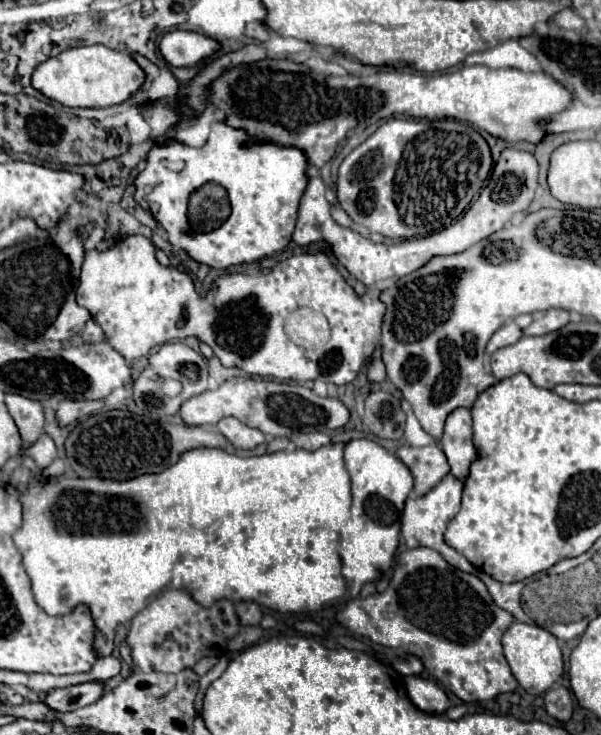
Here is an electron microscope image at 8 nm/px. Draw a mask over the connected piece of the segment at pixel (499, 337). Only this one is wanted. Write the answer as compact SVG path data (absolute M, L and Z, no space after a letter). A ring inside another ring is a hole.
M507 322L507 324L503 324L503 326L491 336L491 340L489 340L489 344L487 344L487 352L493 354L495 350L499 350L499 348L503 348L503 346L515 344L521 336L523 336L523 334L521 334L521 328L519 328L515 322Z

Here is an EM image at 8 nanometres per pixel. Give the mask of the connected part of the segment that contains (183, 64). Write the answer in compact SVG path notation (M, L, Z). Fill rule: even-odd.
M171 30L161 38L159 50L163 58L177 68L193 68L201 60L213 56L221 50L221 44L215 38L209 38L199 32Z

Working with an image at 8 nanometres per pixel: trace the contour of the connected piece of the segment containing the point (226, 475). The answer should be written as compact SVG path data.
M361 438L361 440L347 442L345 462L343 462L343 450L344 444L336 443L323 446L315 452L289 450L288 452L263 454L263 456L251 456L251 458L239 458L235 454L227 454L217 448L193 448L189 452L183 452L173 466L165 468L165 472L145 474L133 480L123 480L123 482L101 480L101 478L81 480L77 476L67 476L67 474L47 478L41 470L31 472L31 470L21 468L19 472L11 476L11 484L17 486L21 494L21 504L23 504L23 524L15 532L13 542L23 556L23 566L31 580L35 602L51 616L69 614L75 606L79 606L79 602L89 606L91 616L95 620L95 628L97 628L95 650L99 656L111 654L117 626L129 622L139 610L143 610L149 604L149 598L155 598L165 590L187 590L193 596L193 600L205 608L213 606L217 600L237 602L237 598L241 602L257 602L261 606L273 608L275 612L315 612L319 608L345 604L347 598L359 596L363 584L375 580L381 572L387 572L391 568L393 556L399 544L401 512L403 512L405 498L409 496L413 488L413 476L409 468L395 454L389 454L385 448L381 448L379 444L371 440Z

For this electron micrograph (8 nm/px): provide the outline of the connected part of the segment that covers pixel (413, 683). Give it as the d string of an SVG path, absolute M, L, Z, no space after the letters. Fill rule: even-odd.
M407 676L405 686L411 702L419 710L427 714L443 714L449 708L449 698L437 682L419 676Z

